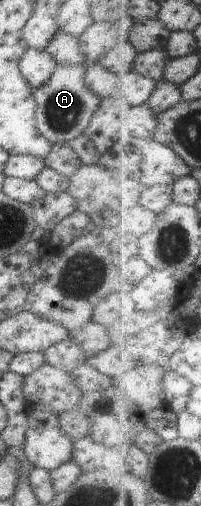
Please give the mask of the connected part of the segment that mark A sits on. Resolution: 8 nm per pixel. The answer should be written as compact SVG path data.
M56 64L51 78L37 90L32 90L37 105L36 126L52 145L69 143L90 127L101 99L85 84L85 68Z

